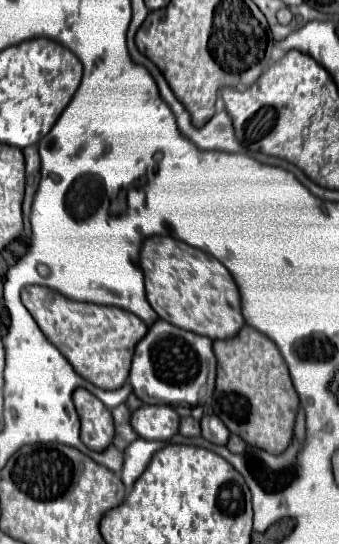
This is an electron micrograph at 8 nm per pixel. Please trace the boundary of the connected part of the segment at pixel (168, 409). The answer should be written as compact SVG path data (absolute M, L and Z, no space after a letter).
M142 404L130 416L130 424L140 438L168 440L178 432L178 414L172 406Z

